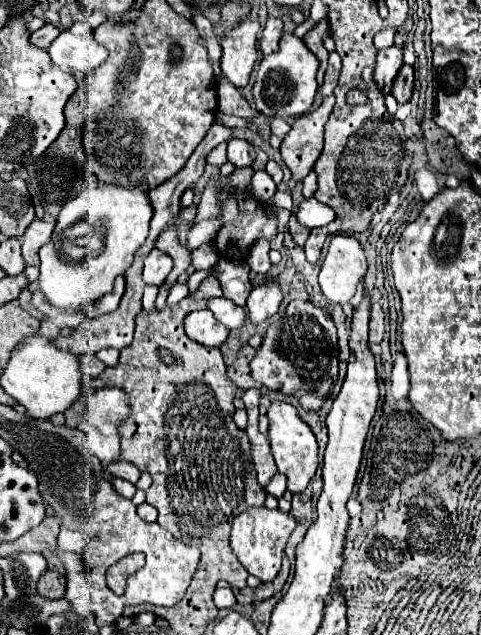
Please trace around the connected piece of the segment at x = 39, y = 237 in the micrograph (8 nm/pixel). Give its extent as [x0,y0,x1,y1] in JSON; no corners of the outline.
[20,219,54,265]

